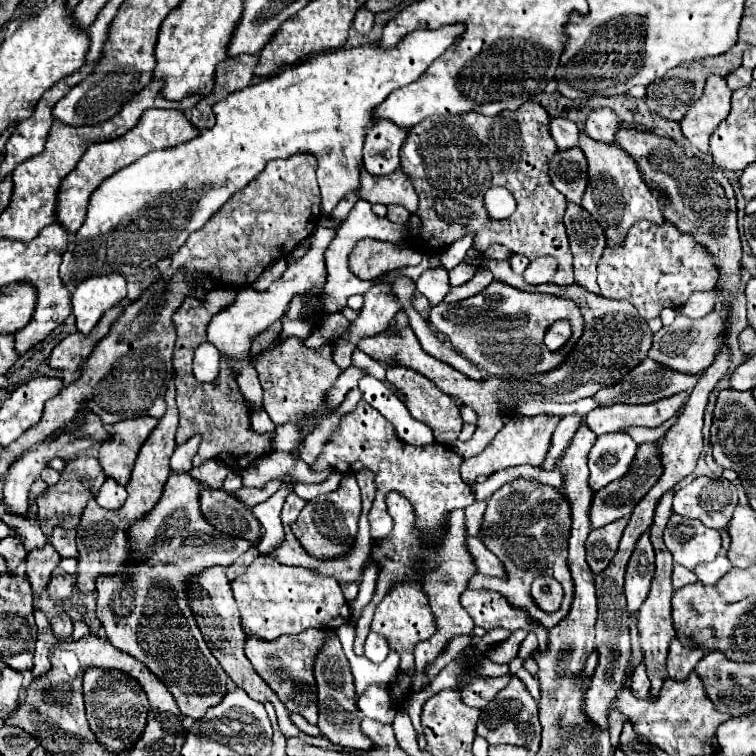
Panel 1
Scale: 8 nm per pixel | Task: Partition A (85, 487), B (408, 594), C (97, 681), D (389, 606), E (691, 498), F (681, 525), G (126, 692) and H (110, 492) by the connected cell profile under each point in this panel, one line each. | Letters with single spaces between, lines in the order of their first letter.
A
B D
C G
E
F
H

